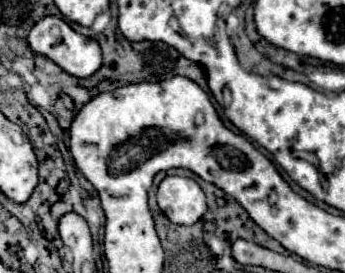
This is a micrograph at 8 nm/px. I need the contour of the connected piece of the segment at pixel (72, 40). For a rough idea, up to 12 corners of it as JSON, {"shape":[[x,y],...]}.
{"shape":[[43,17],[29,33],[35,53],[73,77],[103,63],[95,39],[59,17]]}

